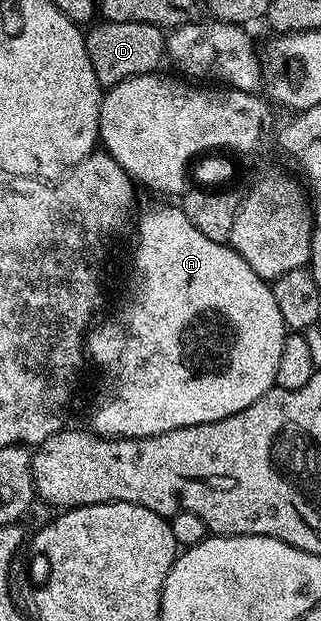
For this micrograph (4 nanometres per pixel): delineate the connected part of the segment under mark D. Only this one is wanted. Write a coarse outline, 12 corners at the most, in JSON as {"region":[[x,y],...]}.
{"region":[[98,21],[84,31],[102,88],[154,73],[166,31]]}

